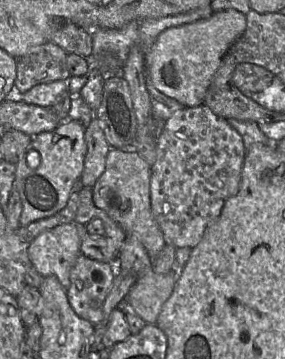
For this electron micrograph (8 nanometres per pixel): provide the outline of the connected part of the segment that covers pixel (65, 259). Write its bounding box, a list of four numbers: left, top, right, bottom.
[27,222,82,289]

